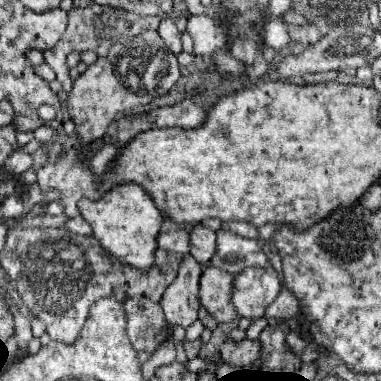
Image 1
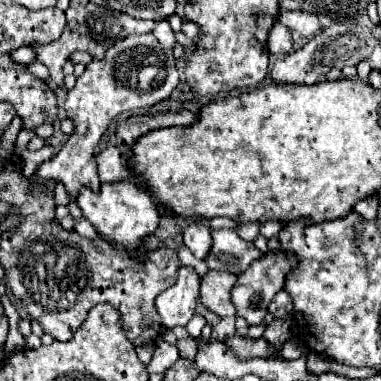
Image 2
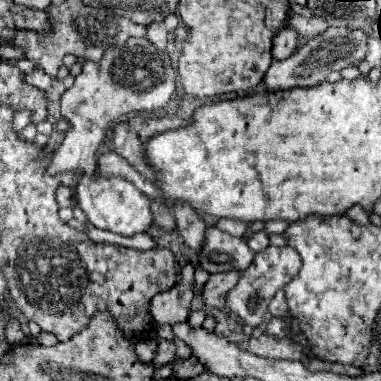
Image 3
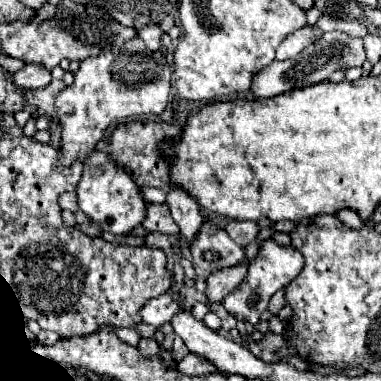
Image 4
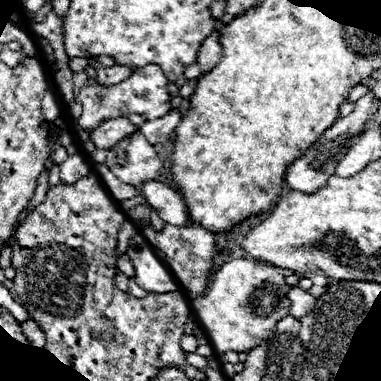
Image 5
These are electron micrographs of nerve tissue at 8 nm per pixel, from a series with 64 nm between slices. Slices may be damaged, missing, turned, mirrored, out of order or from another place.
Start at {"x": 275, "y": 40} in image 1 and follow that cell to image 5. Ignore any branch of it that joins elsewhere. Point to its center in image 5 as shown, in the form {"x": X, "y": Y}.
{"x": 371, "y": 145}

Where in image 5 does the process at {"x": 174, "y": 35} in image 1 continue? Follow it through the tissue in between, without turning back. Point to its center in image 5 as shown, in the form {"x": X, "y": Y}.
{"x": 301, "y": 301}

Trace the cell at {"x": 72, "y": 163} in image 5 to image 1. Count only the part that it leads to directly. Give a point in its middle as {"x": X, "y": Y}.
{"x": 181, "y": 302}

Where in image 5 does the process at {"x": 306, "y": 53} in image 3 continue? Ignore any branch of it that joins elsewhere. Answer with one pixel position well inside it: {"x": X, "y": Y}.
{"x": 309, "y": 171}

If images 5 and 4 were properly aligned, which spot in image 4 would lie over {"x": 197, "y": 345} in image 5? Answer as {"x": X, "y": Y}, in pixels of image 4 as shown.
{"x": 43, "y": 127}

